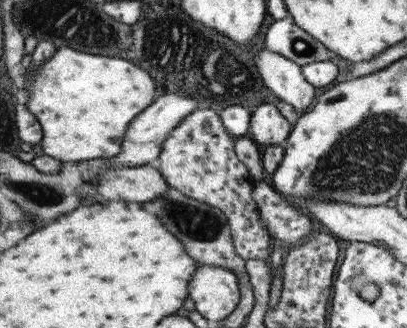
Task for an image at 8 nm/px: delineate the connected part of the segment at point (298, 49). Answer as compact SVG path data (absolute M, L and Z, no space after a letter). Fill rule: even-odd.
M290 16L270 25L265 39L270 51L286 55L292 63L299 66L326 61L333 55L322 43L297 27Z

